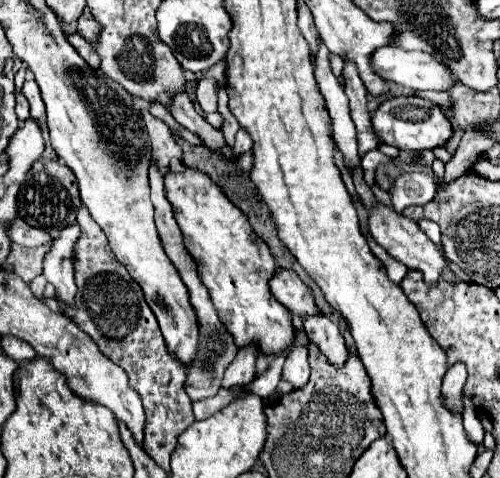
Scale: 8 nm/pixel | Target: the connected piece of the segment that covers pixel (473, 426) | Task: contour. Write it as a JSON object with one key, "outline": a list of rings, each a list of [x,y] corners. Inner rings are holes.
{"outline":[[[464,396],[464,428],[466,428],[466,434],[474,440],[474,444],[480,446],[484,438],[484,430],[480,420],[476,418],[476,408],[468,396]]]}

